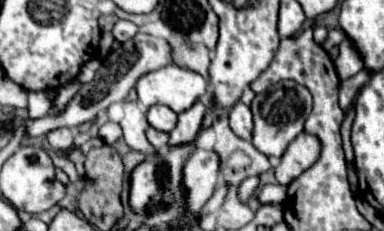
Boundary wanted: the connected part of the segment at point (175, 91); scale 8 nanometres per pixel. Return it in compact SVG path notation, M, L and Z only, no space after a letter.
M171 63L143 75L135 89L145 107L161 103L171 107L175 113L183 113L201 99L205 87L207 83L199 73Z

